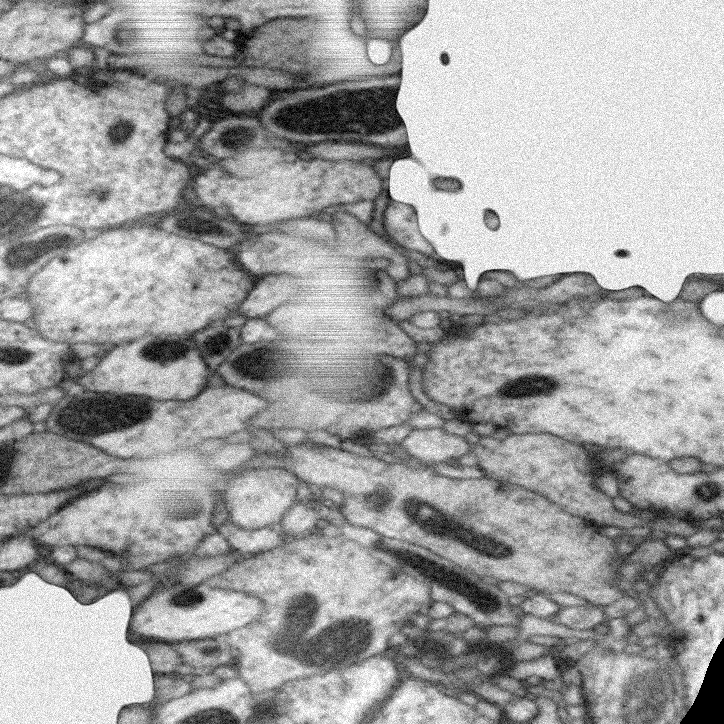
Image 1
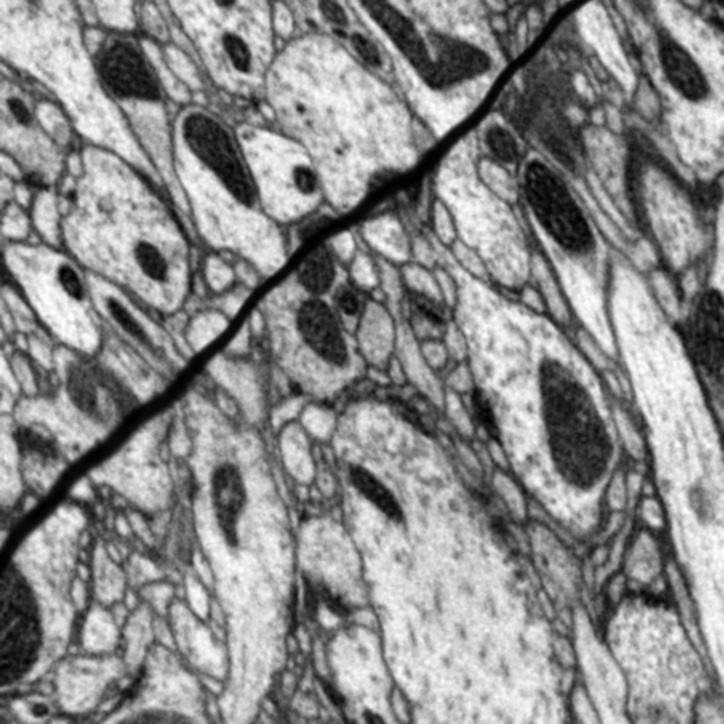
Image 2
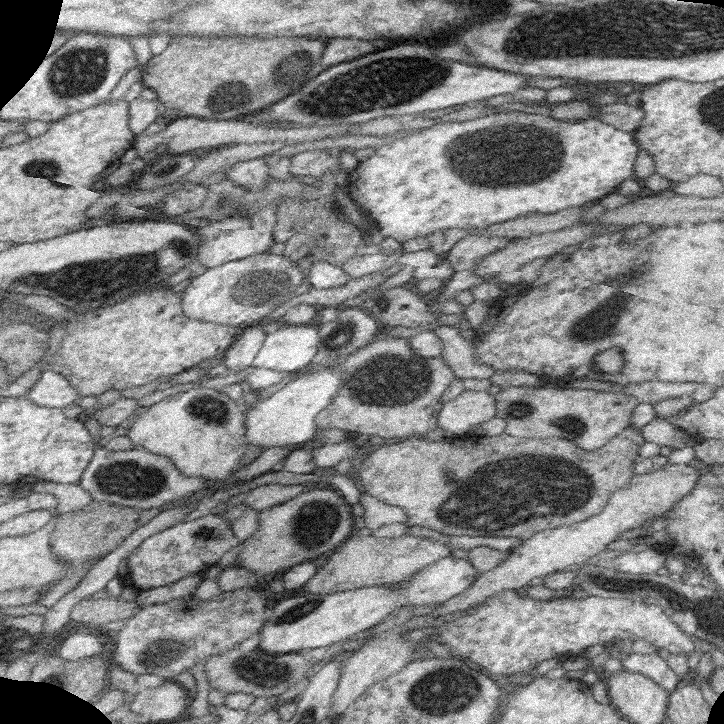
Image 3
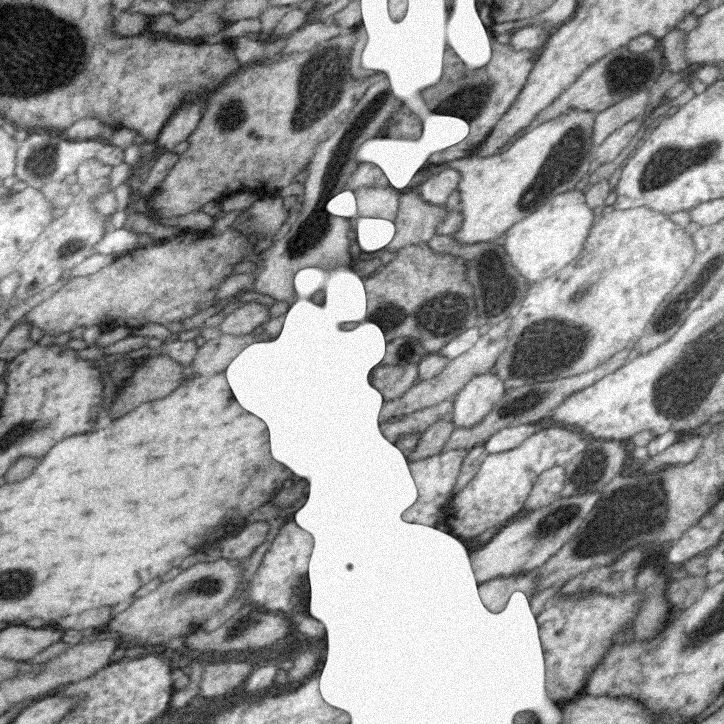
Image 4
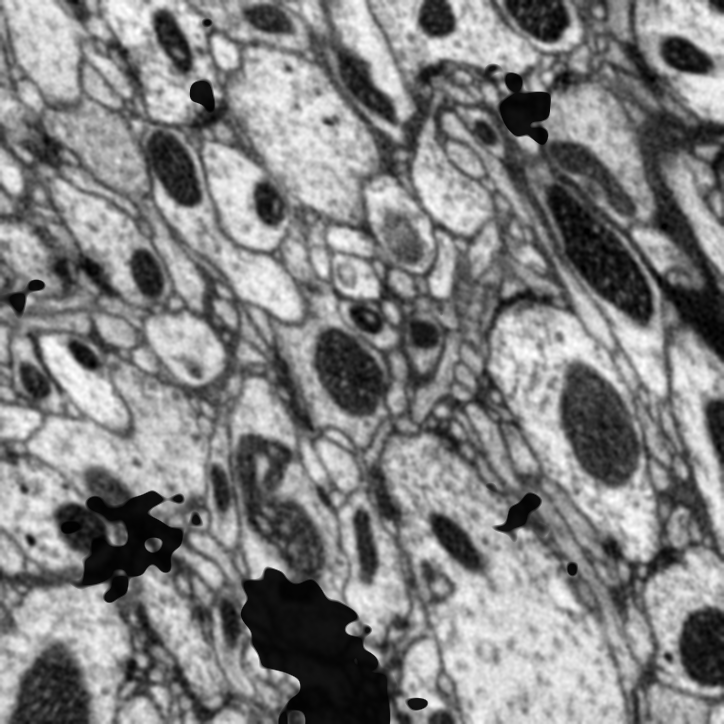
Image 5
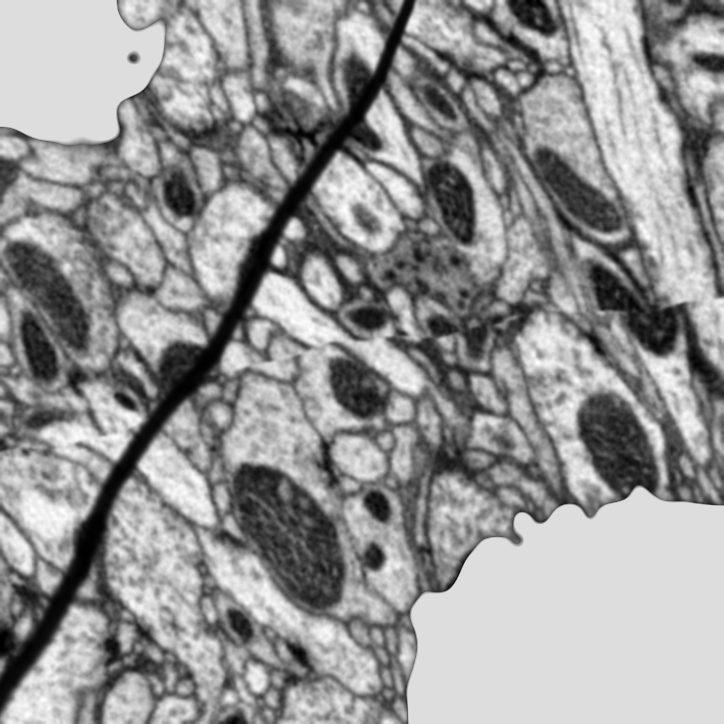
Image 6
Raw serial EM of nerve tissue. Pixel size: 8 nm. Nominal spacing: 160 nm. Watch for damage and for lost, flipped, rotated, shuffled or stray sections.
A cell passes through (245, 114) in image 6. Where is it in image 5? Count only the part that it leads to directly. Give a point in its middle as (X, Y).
(227, 52)

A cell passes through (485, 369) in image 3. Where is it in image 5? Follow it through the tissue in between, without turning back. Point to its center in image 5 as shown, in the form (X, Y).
(429, 394)

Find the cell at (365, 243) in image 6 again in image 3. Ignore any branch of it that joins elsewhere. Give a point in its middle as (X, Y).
(241, 291)

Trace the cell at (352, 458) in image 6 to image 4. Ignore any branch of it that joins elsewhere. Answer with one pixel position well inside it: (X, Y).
(239, 322)

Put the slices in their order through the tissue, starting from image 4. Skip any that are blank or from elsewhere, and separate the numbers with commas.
4, 2, 1, 5, 3, 6

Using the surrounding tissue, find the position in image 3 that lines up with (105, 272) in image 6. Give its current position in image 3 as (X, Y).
(193, 576)

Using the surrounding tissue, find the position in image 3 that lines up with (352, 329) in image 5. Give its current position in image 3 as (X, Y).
(338, 363)

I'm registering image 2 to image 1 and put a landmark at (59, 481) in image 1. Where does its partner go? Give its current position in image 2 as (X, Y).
(140, 139)

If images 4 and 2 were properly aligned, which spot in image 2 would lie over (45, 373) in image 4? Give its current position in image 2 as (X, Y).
(317, 672)

